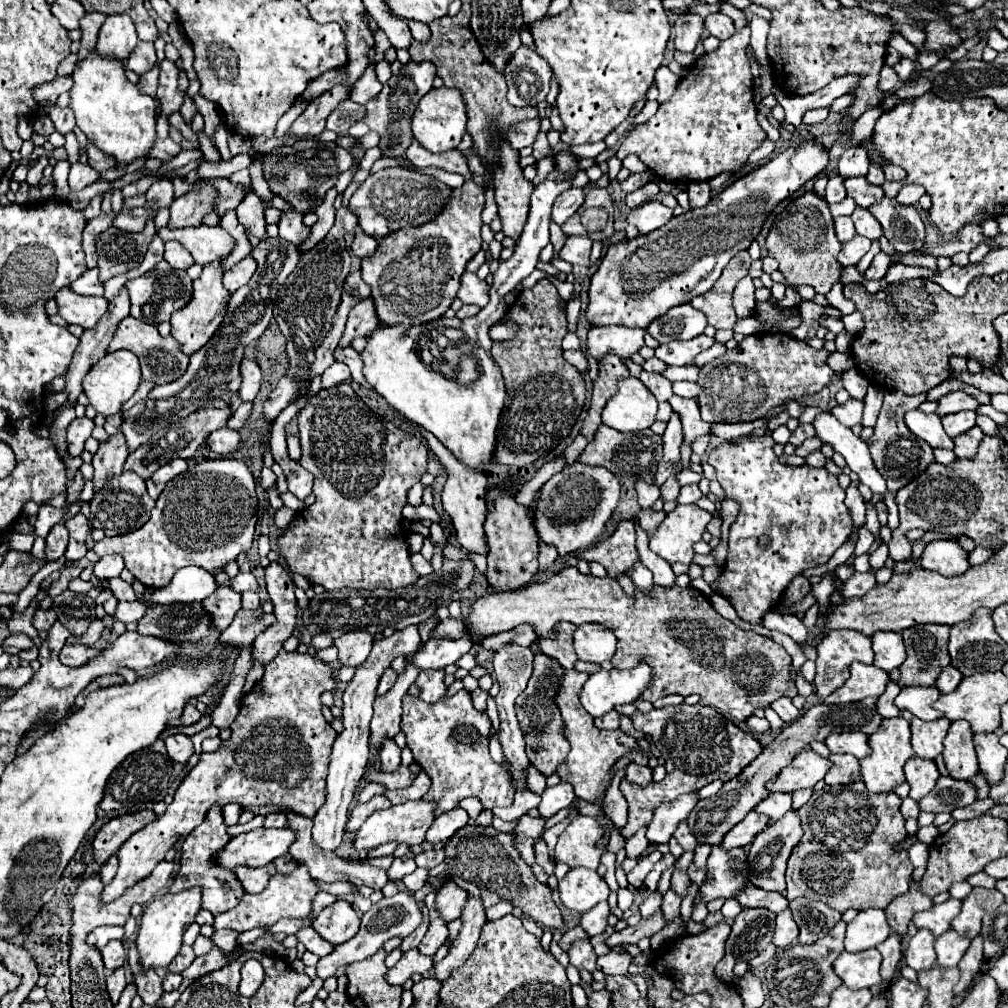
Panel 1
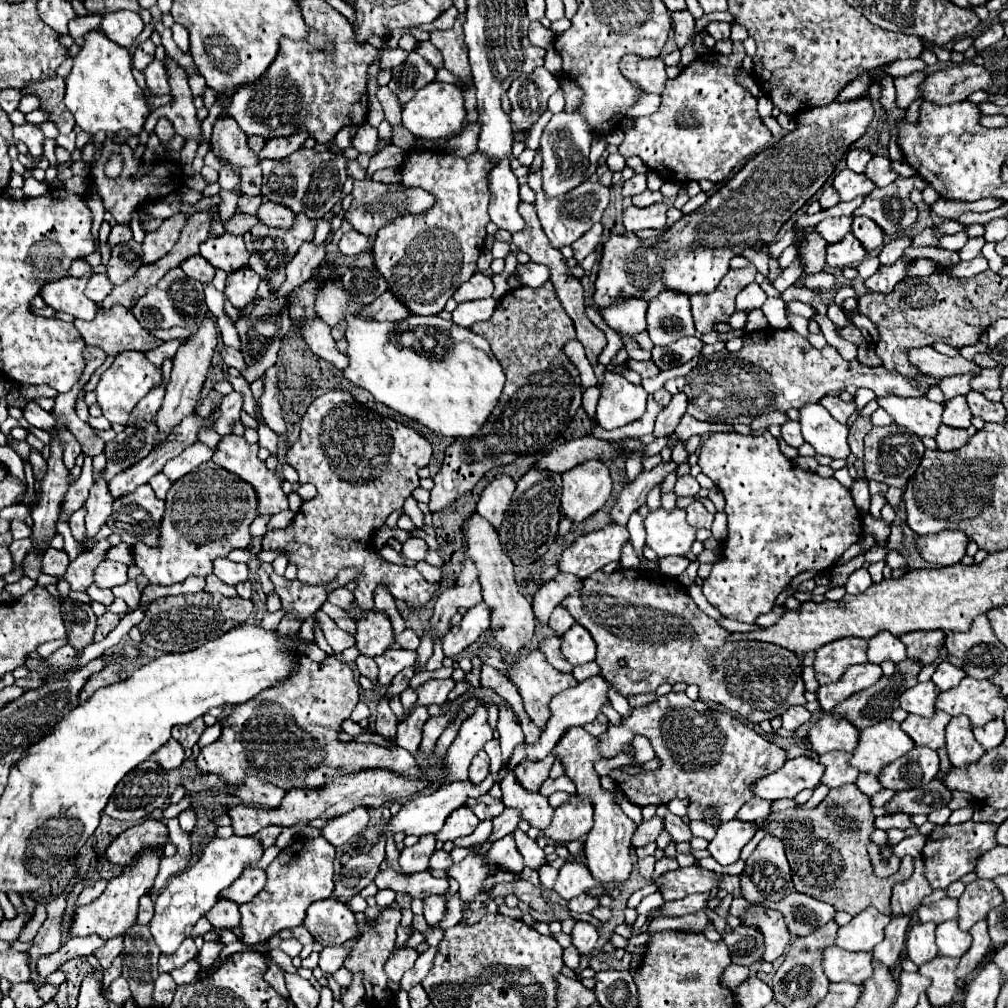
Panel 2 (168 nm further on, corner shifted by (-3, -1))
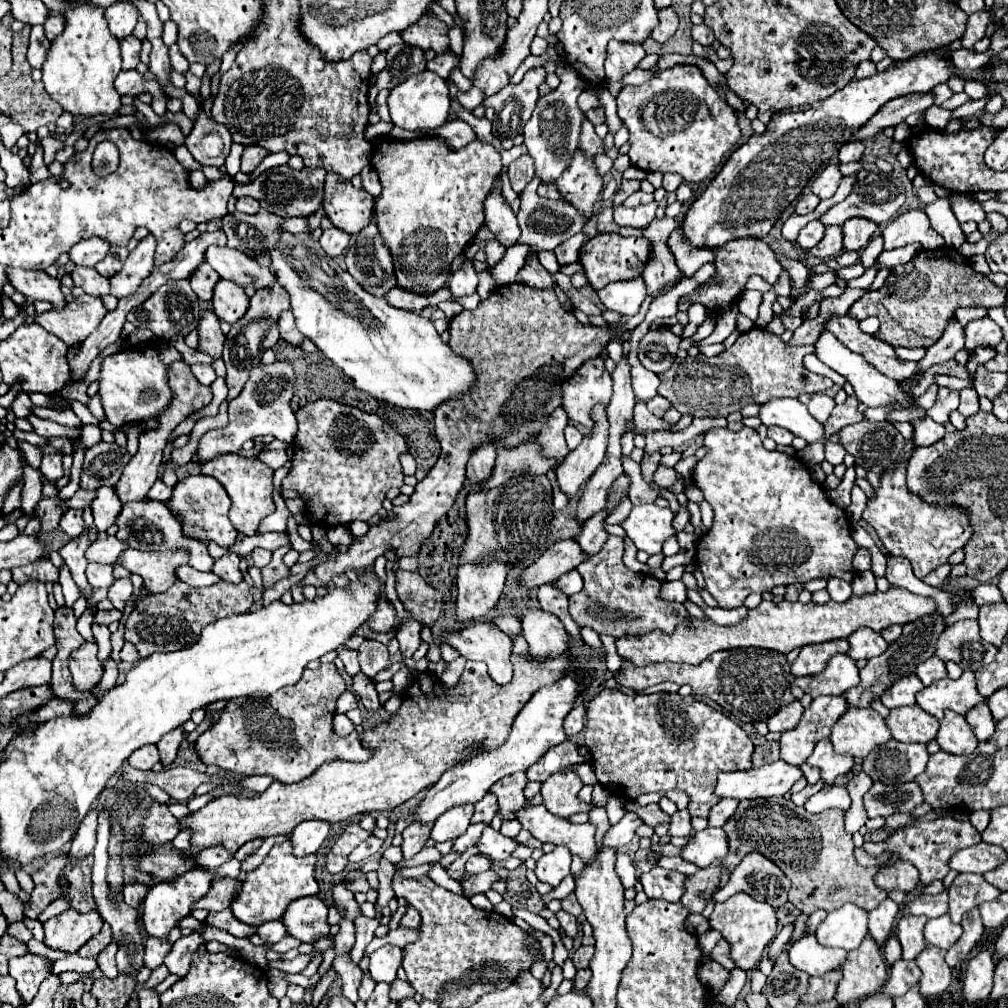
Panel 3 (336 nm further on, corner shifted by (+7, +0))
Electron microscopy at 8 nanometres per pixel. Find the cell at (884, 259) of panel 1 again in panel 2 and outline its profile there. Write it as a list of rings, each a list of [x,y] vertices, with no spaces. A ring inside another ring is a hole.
[[[901,235],[901,237],[895,237],[889,243],[885,243],[879,253],[881,265],[893,265],[903,255],[903,251],[911,245],[911,241],[913,241],[911,235]]]

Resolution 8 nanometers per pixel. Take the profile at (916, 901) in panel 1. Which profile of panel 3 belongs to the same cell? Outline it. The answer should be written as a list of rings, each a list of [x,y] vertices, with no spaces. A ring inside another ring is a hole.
[[[899,860],[895,868],[877,872],[875,874],[875,884],[881,890],[885,890],[885,892],[901,890],[901,892],[907,894],[907,892],[911,892],[911,890],[917,888],[917,884],[919,884],[919,872],[911,864]]]

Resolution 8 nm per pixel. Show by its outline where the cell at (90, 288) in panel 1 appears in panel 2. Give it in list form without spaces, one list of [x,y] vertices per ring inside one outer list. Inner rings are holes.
[[[97,273],[89,279],[87,283],[87,289],[85,289],[85,295],[89,299],[93,299],[95,303],[101,303],[105,299],[105,295],[109,295],[109,291],[113,289],[113,283],[107,279],[105,273]]]

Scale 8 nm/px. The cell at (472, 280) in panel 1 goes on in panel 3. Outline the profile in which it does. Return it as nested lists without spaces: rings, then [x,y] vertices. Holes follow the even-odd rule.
[[[465,260],[463,268],[457,270],[457,272],[453,272],[453,276],[449,280],[449,290],[451,290],[451,294],[455,298],[473,294],[477,290],[477,272],[473,270],[471,260]]]

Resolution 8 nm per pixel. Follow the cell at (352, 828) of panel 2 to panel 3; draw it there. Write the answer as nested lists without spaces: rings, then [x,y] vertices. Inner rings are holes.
[[[307,820],[301,822],[299,826],[293,828],[291,832],[291,842],[293,842],[293,850],[299,856],[307,856],[319,850],[319,846],[325,842],[325,838],[329,836],[329,822],[323,820]]]

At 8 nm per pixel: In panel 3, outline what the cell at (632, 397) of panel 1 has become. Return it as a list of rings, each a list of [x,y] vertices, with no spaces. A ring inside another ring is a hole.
[[[601,358],[585,362],[571,380],[563,384],[563,408],[569,414],[569,420],[583,424],[587,428],[595,426],[591,412],[595,404],[607,404],[611,398],[611,378],[603,366]]]

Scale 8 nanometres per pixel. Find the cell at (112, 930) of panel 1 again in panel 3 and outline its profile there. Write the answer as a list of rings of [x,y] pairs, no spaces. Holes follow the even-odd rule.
[[[27,952],[25,956],[13,958],[9,962],[9,972],[17,980],[17,990],[25,1002],[31,1002],[41,982],[51,974],[51,966],[53,962],[49,958],[43,958],[31,952]]]

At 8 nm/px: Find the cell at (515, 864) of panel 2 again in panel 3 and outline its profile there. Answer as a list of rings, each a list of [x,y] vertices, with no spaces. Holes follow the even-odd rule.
[[[473,854],[467,860],[467,874],[479,874],[479,872],[487,872],[491,870],[493,862],[485,856],[485,854]]]

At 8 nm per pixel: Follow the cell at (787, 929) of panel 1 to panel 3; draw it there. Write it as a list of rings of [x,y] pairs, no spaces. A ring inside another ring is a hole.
[[[735,894],[725,902],[717,902],[713,914],[709,916],[709,922],[711,928],[719,930],[723,938],[731,944],[731,958],[741,970],[753,970],[761,962],[765,948],[777,934],[775,908],[769,906],[767,902],[757,902],[747,894]]]

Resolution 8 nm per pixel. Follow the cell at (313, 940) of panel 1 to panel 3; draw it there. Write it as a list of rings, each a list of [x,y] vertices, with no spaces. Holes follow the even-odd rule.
[[[265,922],[263,926],[257,928],[257,932],[259,932],[261,940],[263,940],[265,944],[269,944],[269,946],[287,936],[287,930],[285,930],[283,922]]]

